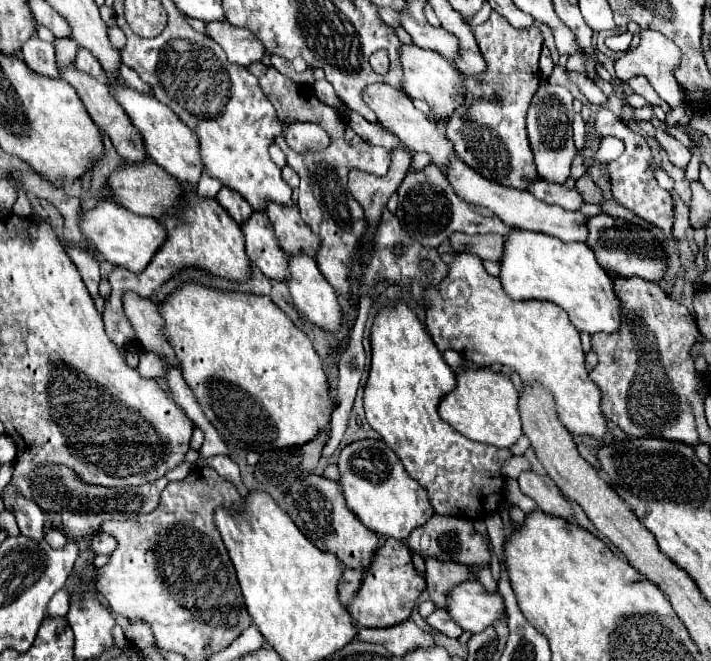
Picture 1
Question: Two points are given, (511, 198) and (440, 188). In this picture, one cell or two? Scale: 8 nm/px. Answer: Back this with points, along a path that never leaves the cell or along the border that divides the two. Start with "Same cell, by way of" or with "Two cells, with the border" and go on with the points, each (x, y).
Two cells, with the border (442, 169), (450, 185), (459, 195), (459, 198), (468, 203), (491, 209), (493, 214), (502, 219), (506, 225), (511, 225), (515, 228)

